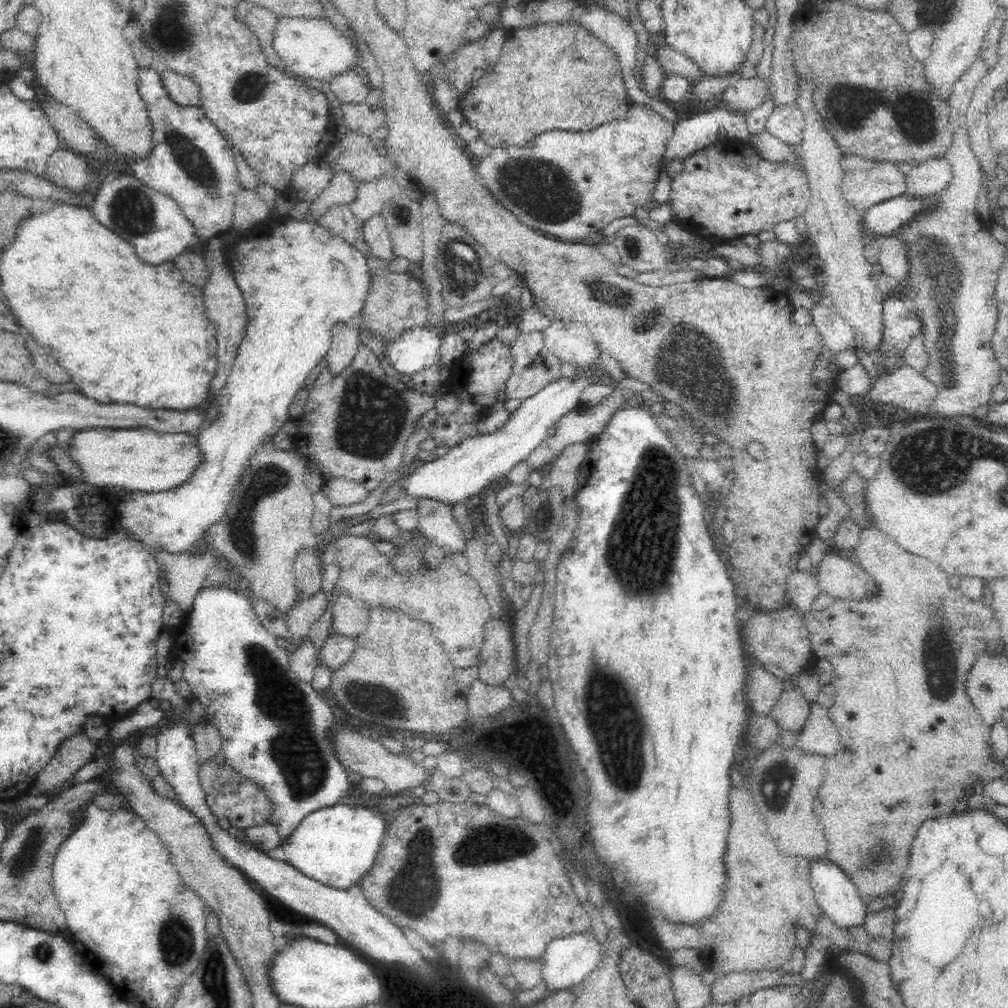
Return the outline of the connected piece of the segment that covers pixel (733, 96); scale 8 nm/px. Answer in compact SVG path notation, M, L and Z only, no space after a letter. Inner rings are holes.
M738 76L723 92L722 104L732 110L746 112L757 108L771 96L771 84L768 80L758 77L743 78Z

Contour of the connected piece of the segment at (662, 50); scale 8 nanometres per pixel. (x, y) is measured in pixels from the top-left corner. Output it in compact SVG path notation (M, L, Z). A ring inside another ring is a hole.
M666 45L663 47L655 47L655 56L657 64L662 71L669 75L679 74L693 83L700 80L704 76L701 67L690 60L684 53L674 50L672 47Z

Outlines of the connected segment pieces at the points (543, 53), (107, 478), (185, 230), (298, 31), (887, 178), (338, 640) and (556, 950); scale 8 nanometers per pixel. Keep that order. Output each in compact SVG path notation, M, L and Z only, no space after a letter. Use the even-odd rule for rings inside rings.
M543 23L512 28L498 60L492 66L485 62L482 71L477 80L472 79L466 87L461 87L456 106L464 115L464 122L478 130L478 138L492 147L502 143L526 146L538 134L549 130L585 133L605 122L625 119L633 105L618 55L580 23Z
M95 427L92 430L84 432L75 432L76 436L70 442L68 455L72 462L80 468L82 478L90 486L116 487L122 486L130 492L140 491L142 494L160 494L164 491L173 490L186 482L188 476L194 472L195 467L201 462L196 442L196 432L187 434L162 434L154 430L146 429L128 429L128 430L104 430L104 428Z
M132 174L120 175L100 182L93 201L93 213L102 225L120 234L130 242L142 261L151 265L173 262L187 248L200 245L193 222L186 218L177 202L165 194L154 191Z
M278 18L272 38L272 49L276 51L286 69L300 76L316 78L324 84L330 84L339 74L357 67L355 48L352 47L350 39L336 30L328 19Z
M891 161L878 162L872 169L863 171L855 170L847 172L843 176L844 198L858 209L869 209L871 206L890 200L890 198L902 196L907 189L907 176Z
M330 635L323 643L321 650L318 651L317 658L322 667L335 671L350 660L356 647L357 641L354 637Z
M590 932L575 933L564 939L550 942L543 954L541 968L544 980L550 993L568 989L570 986L583 983L596 967L601 963L603 945Z

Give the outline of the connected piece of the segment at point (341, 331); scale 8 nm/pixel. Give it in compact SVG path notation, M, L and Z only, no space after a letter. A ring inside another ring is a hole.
M336 322L332 325L331 331L333 332L331 347L323 357L328 362L327 368L331 374L338 374L350 366L361 340L359 330L350 328L345 322Z

